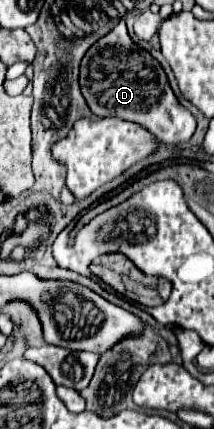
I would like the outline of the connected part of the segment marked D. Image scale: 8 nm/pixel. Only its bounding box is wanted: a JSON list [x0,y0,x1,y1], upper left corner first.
[80,21,196,143]

